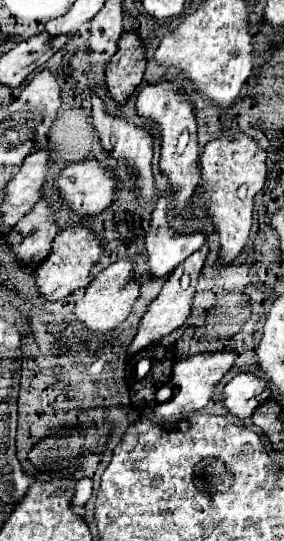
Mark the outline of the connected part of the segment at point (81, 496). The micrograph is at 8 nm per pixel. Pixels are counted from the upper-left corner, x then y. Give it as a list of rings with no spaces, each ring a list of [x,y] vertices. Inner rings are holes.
[[[83,477],[83,479],[77,479],[75,481],[75,497],[73,497],[73,505],[77,507],[83,507],[89,497],[93,493],[93,481],[89,477]]]

